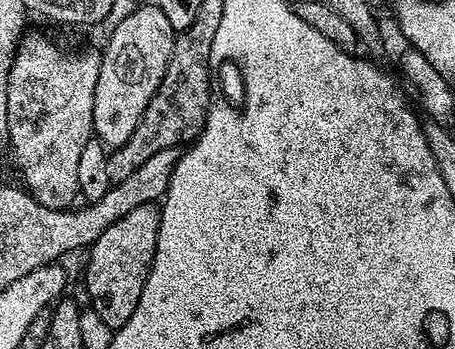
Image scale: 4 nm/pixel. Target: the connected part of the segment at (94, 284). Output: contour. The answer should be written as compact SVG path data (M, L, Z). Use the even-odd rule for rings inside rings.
M142 204L142 208L133 208L131 212L126 212L122 220L117 220L115 224L110 224L102 236L87 251L88 271L84 274L84 286L88 289L90 309L98 314L113 328L119 328L134 316L134 308L138 308L138 300L142 296L142 288L148 279L148 273L154 260L154 252L158 244L158 228L160 227L160 206L156 204Z

